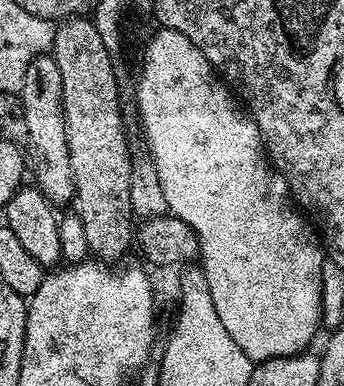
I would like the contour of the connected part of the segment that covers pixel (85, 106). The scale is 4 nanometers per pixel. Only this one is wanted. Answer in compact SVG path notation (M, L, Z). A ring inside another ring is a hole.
M70 17L56 24L52 57L59 65L63 77L63 113L67 129L67 149L71 153L73 174L73 201L75 214L86 230L90 252L106 265L116 264L135 243L133 223L133 159L129 156L129 141L125 137L124 119L121 117L121 91L117 88L117 75L113 72L114 56L110 55L102 38L89 17Z

